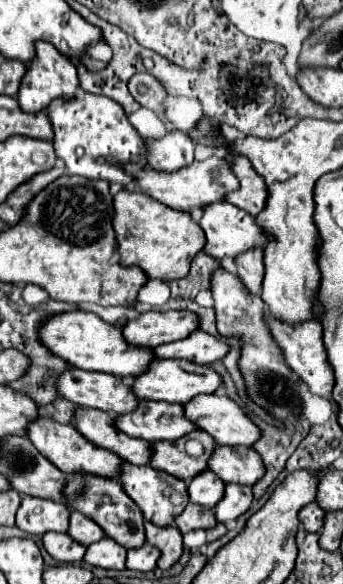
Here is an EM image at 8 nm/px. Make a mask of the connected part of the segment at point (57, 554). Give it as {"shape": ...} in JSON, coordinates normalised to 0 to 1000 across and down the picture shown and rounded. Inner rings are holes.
{"shape":[[[131,911],[125,914],[125,935],[143,945],[149,955],[166,962],[201,962],[201,966],[230,966],[248,949],[248,935],[219,928],[201,914],[172,914],[172,911]]]}

